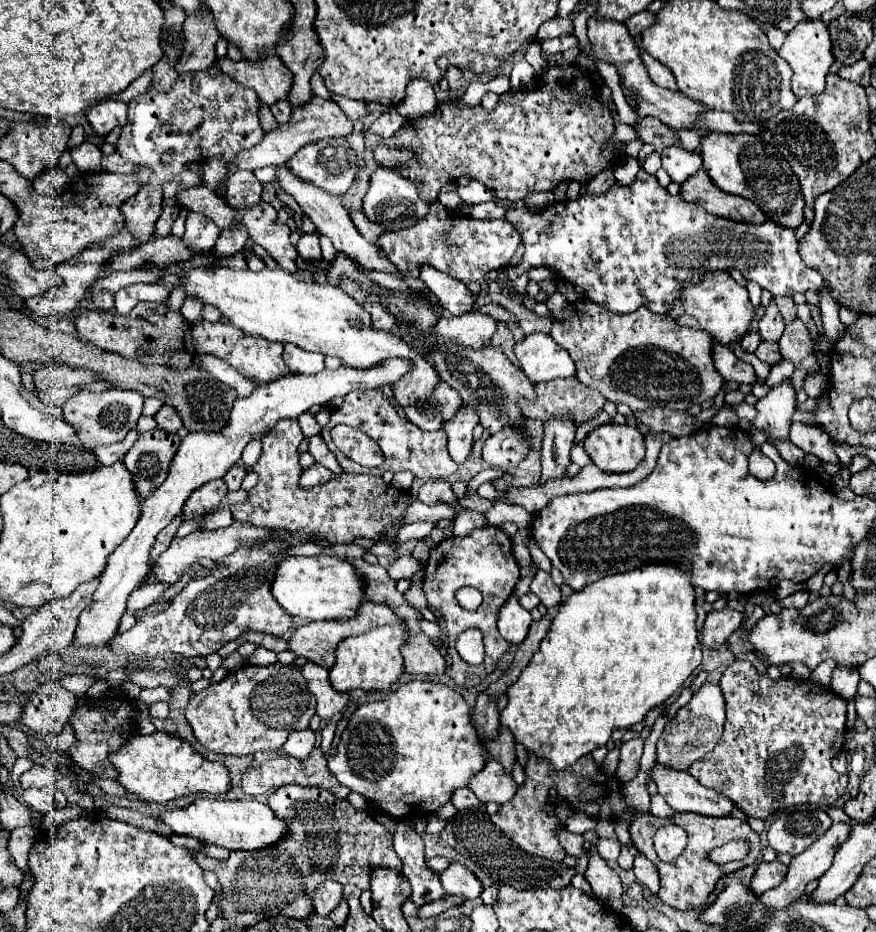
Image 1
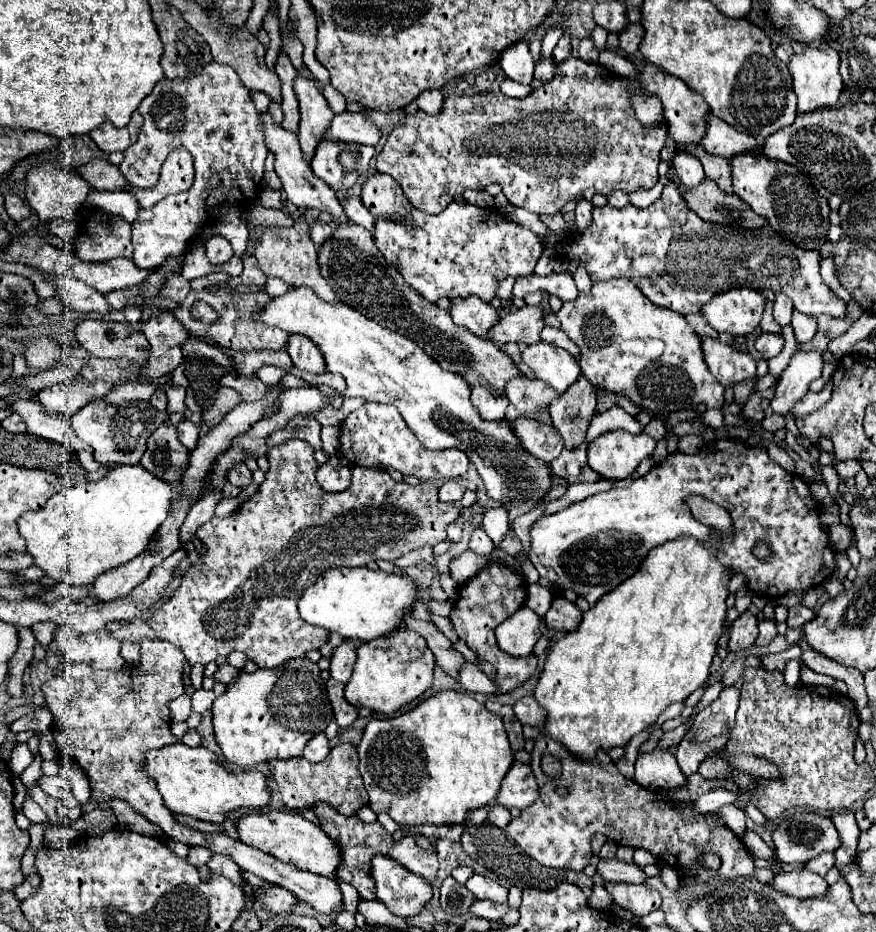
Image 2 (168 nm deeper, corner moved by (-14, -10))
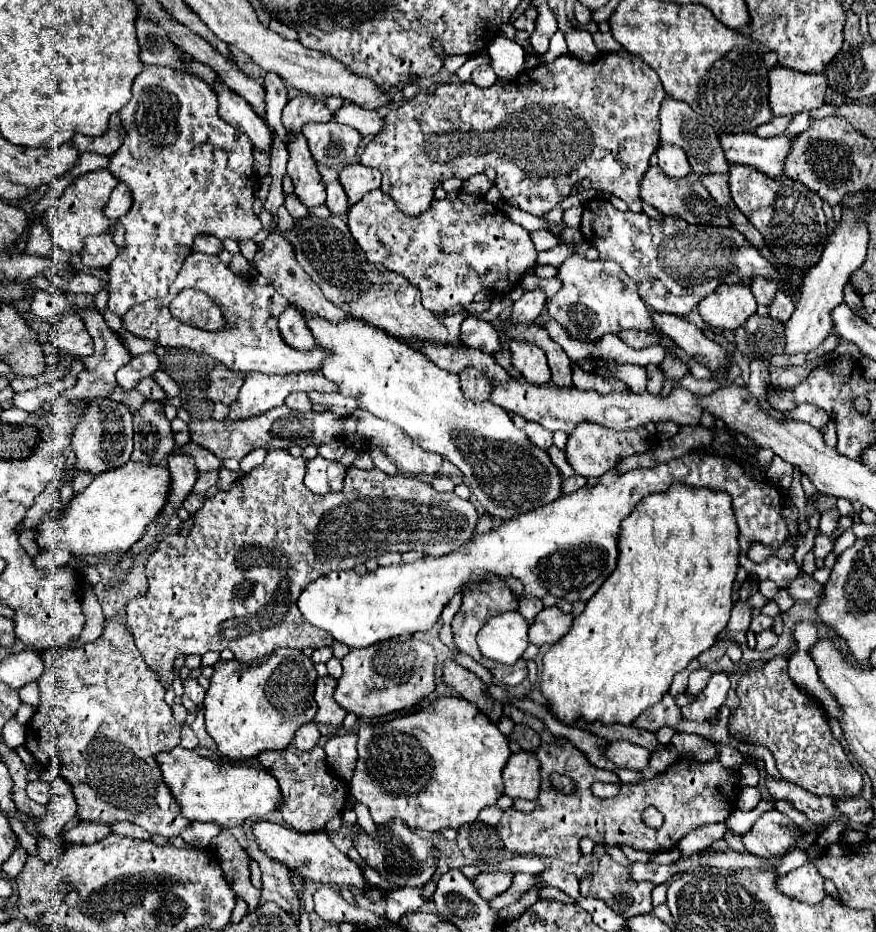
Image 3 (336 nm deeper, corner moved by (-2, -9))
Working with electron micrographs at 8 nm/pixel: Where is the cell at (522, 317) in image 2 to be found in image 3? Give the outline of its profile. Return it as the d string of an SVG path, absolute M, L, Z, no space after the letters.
M542 288L524 292L524 296L518 302L514 302L512 322L534 322L540 316L544 304L546 304L546 294Z

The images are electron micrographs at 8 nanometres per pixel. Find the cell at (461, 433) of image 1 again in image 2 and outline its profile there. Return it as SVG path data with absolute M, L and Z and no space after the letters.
M472 387L470 399L472 399L476 411L480 413L482 421L500 421L508 407L506 399L492 397L492 393L484 391L484 387Z

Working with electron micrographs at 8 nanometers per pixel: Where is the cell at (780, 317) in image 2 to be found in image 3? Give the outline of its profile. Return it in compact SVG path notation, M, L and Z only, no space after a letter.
M762 276L752 278L750 288L752 288L752 294L754 294L756 302L762 304L762 306L770 306L770 302L772 302L776 290L778 290L778 286L776 286L774 280L770 280L770 278L762 278Z

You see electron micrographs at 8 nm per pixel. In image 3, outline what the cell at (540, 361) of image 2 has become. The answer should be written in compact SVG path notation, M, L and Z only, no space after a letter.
M510 340L512 364L514 368L532 384L544 384L550 380L550 368L546 362L546 354L532 342Z

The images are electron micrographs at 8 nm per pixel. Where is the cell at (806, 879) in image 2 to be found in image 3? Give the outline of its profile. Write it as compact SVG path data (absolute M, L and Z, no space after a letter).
M804 864L804 866L788 872L786 876L782 876L778 880L778 888L784 894L794 896L806 904L818 904L826 896L824 878L812 864Z

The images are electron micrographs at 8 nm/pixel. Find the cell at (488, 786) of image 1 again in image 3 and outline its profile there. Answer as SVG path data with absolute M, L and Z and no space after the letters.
M516 752L504 768L504 794L536 800L540 794L540 762L534 752Z

